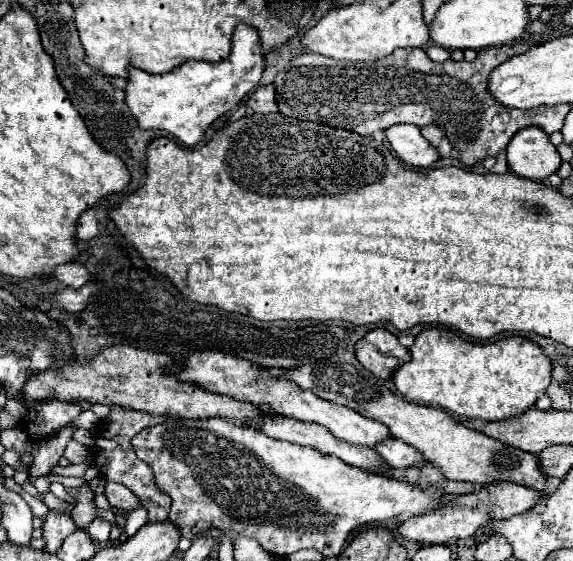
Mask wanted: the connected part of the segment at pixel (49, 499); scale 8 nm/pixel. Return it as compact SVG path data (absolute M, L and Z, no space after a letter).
M46 492L46 494L42 494L40 496L40 500L48 506L48 508L54 508L54 510L60 510L60 508L64 508L64 510L72 510L72 504L68 504L68 502L64 502L64 500L60 500L60 498L56 498L52 492Z

